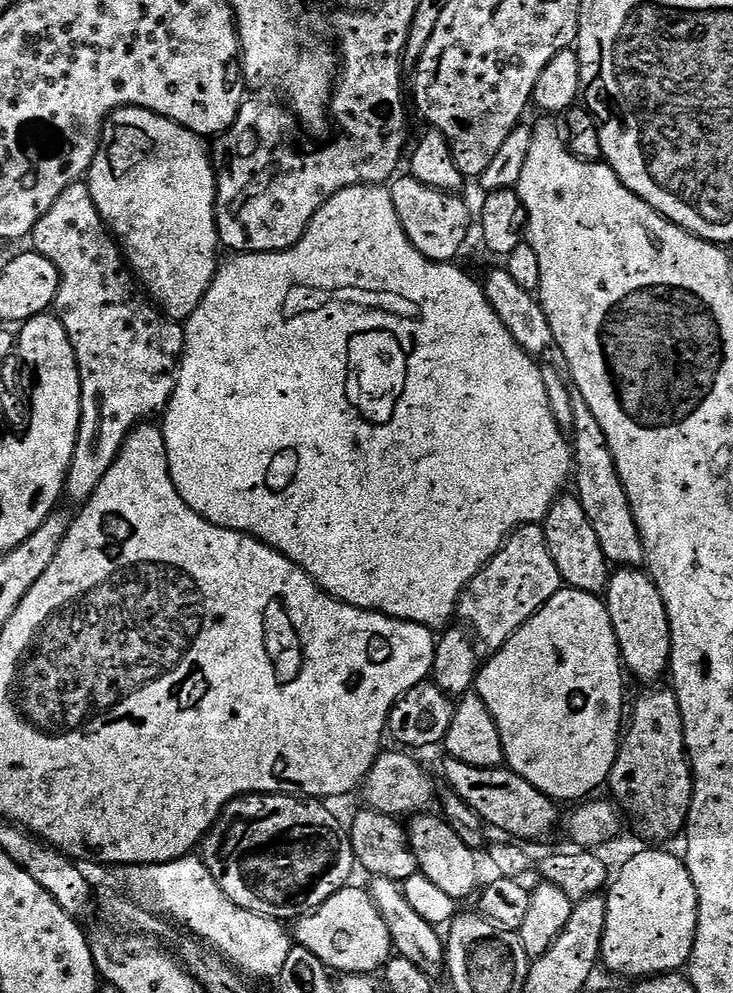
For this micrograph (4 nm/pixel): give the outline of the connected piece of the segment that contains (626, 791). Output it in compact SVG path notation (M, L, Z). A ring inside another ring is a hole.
M664 688L642 693L637 698L636 705L633 708L631 705L630 719L607 782L607 787L612 788L613 794L617 796L615 799L619 807L627 815L629 812L636 819L641 834L652 840L668 840L679 832L681 835L688 818L688 807L692 805L692 769L688 763L688 749L684 747L682 710L676 701L675 692Z

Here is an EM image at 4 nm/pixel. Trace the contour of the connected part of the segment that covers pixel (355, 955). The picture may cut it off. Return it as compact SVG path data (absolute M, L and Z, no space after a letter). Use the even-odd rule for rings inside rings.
M363 887L343 888L341 892L334 894L334 898L326 898L322 906L318 906L307 916L300 917L294 924L294 940L299 947L310 950L314 958L321 960L336 974L376 974L394 956L392 934L382 914L374 906L371 894Z

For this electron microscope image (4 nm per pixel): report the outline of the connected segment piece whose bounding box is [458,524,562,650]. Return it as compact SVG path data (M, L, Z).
M521 524L490 558L486 567L464 587L458 605L459 619L469 624L475 639L488 647L500 648L532 617L554 594L558 594L562 581L540 524Z

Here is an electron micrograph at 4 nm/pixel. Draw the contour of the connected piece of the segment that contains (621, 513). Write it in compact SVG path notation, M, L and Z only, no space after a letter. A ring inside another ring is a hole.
M576 402L573 406L572 420L576 423L576 433L570 436L570 447L574 453L574 484L576 480L574 492L582 502L582 510L586 510L586 518L590 518L590 526L594 526L594 534L598 534L598 542L602 542L602 554L606 554L608 561L616 566L643 565L644 542L622 486L622 478L618 478L606 434L602 434L598 418L590 414L583 402Z

